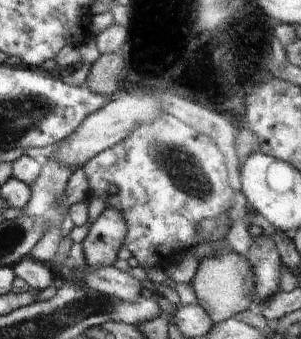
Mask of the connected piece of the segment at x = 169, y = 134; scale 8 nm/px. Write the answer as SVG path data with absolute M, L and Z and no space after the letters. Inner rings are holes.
M160 110L159 113L155 114L155 117L147 123L138 125L130 134L127 134L120 142L114 144L109 149L99 152L94 155L84 166L81 168L86 175L88 186L90 190L89 198L102 197L105 199L106 206L111 205L116 207L124 215L127 220L127 236L123 245L128 248L131 252L131 256L134 256L139 262L139 266L144 267L150 264L150 260L154 260L154 250L166 246L166 244L188 244L189 252L191 252L198 243L195 242L197 235L197 227L204 218L218 220L224 216L227 216L227 212L232 208L234 204L234 190L230 188L230 182L228 182L228 168L224 166L224 155L220 152L218 145L212 140L211 136L206 136L205 134L195 131L194 128L188 126L185 122L178 120L174 115L168 114ZM110 186L116 186L118 191L115 194L108 193L108 188Z

